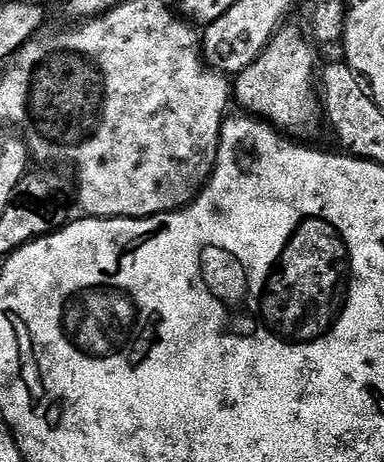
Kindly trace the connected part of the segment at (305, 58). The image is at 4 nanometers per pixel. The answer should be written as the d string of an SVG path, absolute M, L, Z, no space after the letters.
M280 28L261 51L259 58L249 63L249 67L238 73L233 81L233 101L243 108L240 110L266 121L268 125L274 125L295 139L303 139L307 129L311 133L317 132L324 120L319 94L316 92L316 46L309 40L308 34L302 28L299 29Z

